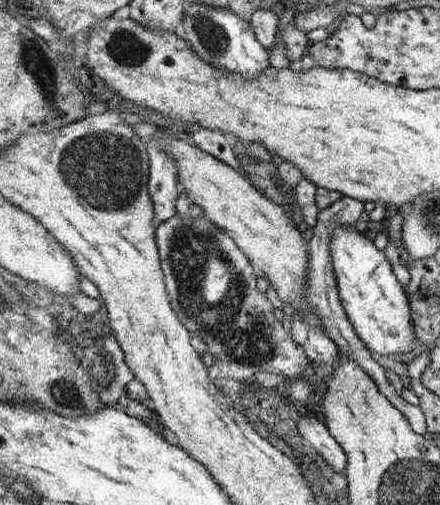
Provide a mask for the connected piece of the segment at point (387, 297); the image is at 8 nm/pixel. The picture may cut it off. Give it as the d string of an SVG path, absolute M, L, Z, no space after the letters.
M353 224L333 229L327 249L334 267L338 294L353 330L370 351L401 361L399 355L413 351L417 337L413 333L413 313L409 313L407 295L395 279L391 263L385 253L375 247L374 241L355 230Z

